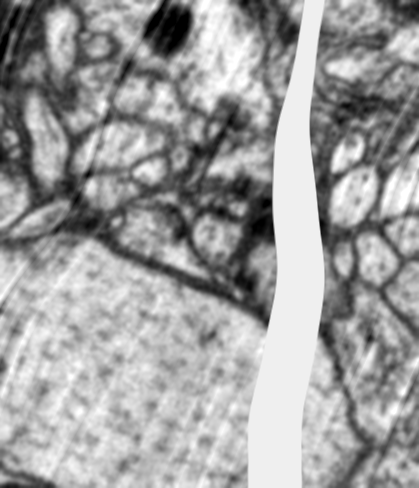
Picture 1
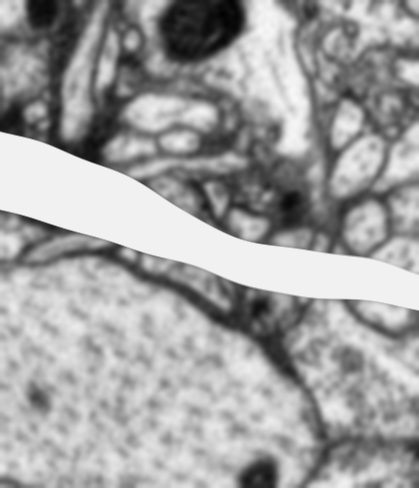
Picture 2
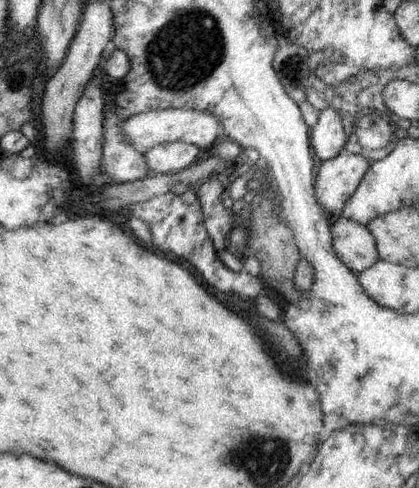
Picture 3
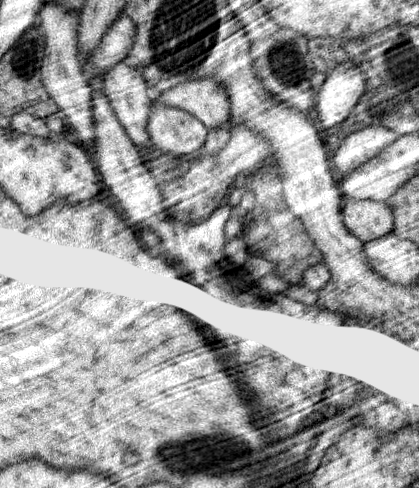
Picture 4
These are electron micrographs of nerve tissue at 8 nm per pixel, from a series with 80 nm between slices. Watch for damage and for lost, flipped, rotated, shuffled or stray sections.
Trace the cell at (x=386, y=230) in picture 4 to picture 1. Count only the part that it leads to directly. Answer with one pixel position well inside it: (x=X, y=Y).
(x=376, y=259)

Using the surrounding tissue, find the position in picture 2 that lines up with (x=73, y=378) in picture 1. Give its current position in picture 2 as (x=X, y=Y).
(x=110, y=415)

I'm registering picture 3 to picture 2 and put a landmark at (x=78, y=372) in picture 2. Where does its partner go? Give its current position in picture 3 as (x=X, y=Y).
(x=83, y=346)

